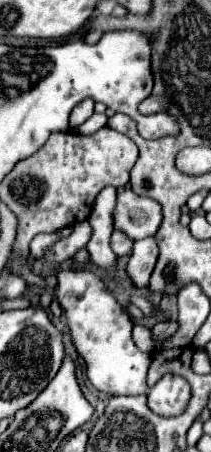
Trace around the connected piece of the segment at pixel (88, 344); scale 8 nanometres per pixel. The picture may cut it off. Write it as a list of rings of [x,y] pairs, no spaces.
[[[63,270],[57,284],[57,298],[67,316],[71,338],[77,352],[87,364],[87,378],[91,384],[113,396],[113,394],[145,394],[145,374],[149,368],[149,354],[141,352],[131,340],[131,318],[121,304],[107,292],[101,278],[89,270]]]

